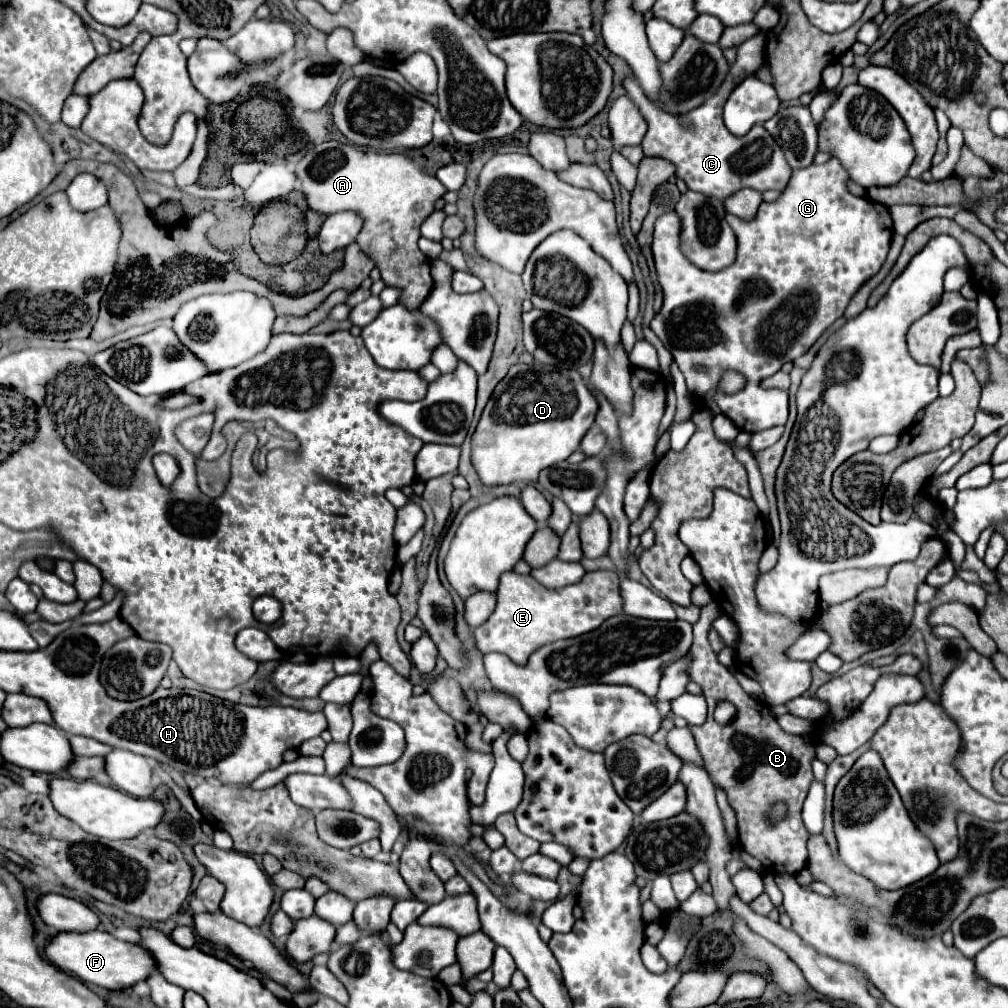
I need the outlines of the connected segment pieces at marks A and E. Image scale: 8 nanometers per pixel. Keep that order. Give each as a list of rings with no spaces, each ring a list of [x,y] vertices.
[[[326,141],[310,149],[298,163],[296,177],[302,181],[302,191],[310,209],[326,215],[342,209],[356,209],[362,213],[364,229],[356,241],[366,253],[370,253],[372,237],[388,233],[394,239],[396,251],[388,257],[374,255],[376,267],[386,285],[402,289],[402,305],[408,309],[420,307],[434,285],[430,265],[426,265],[426,257],[418,249],[420,225],[434,211],[446,187],[402,153],[364,153],[350,143],[338,141]]]
[[[508,571],[500,577],[500,589],[496,595],[498,603],[494,613],[474,629],[476,645],[482,653],[504,653],[518,665],[524,665],[542,645],[598,629],[602,621],[622,613],[624,605],[620,595],[620,577],[616,571],[586,573],[582,581],[562,589],[546,589],[530,575]]]

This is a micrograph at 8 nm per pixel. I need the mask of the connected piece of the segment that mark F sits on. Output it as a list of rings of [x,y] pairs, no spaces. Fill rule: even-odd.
[[[98,929],[86,933],[60,931],[50,937],[50,941],[44,947],[44,953],[62,971],[76,975],[84,983],[92,983],[112,991],[132,987],[134,983],[146,979],[154,969],[154,959],[146,949],[142,949],[140,945],[120,941],[114,935]]]

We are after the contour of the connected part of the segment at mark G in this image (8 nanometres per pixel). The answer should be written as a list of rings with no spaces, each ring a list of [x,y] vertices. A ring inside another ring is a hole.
[[[832,157],[824,165],[796,169],[784,193],[772,203],[762,203],[754,219],[744,221],[736,215],[727,214],[726,221],[736,231],[738,255],[730,267],[716,273],[698,269],[680,253],[681,221],[676,211],[668,211],[656,219],[652,251],[658,281],[664,289],[664,305],[652,319],[650,327],[676,359],[688,391],[694,397],[700,397],[700,393],[710,395],[720,411],[742,431],[756,433],[776,425],[786,425],[788,391],[762,389],[760,381],[774,375],[786,361],[794,361],[804,355],[818,337],[844,315],[852,295],[864,281],[880,271],[888,255],[892,241],[892,217],[888,207],[868,197],[852,195],[848,191],[848,179],[848,171],[836,157]],[[724,371],[742,373],[746,377],[746,385],[734,395],[720,393],[718,383]]]

